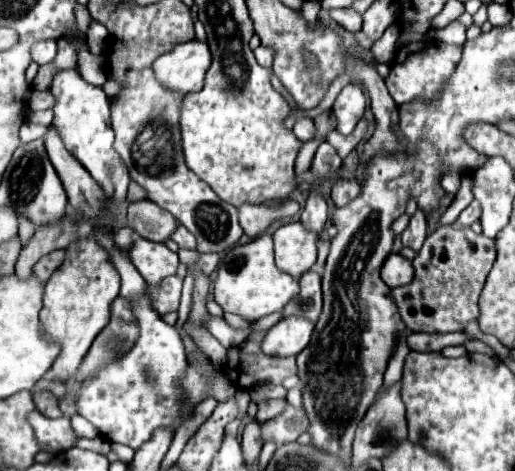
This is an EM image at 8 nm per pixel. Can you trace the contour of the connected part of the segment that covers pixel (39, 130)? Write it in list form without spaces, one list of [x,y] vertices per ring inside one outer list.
[[[26,122],[26,124],[22,124],[22,128],[20,128],[20,142],[22,142],[22,144],[28,144],[28,142],[32,142],[32,140],[36,140],[36,138],[42,138],[42,136],[44,136],[44,130],[46,130],[46,128],[42,128],[42,126],[36,126],[36,124],[32,124],[32,122]]]

